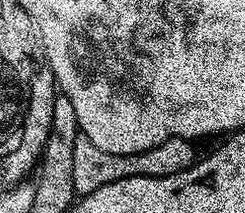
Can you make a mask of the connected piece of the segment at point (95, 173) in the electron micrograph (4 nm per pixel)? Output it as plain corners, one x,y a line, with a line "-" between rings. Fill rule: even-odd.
81,135
74,141
74,189
77,196
83,197
94,193
94,189
102,189
102,185
110,185
126,177
166,177
174,173
182,173
187,167
197,162
198,154
189,140
182,137
170,137
162,141
154,149
146,149
137,155
115,155
98,149
94,141

